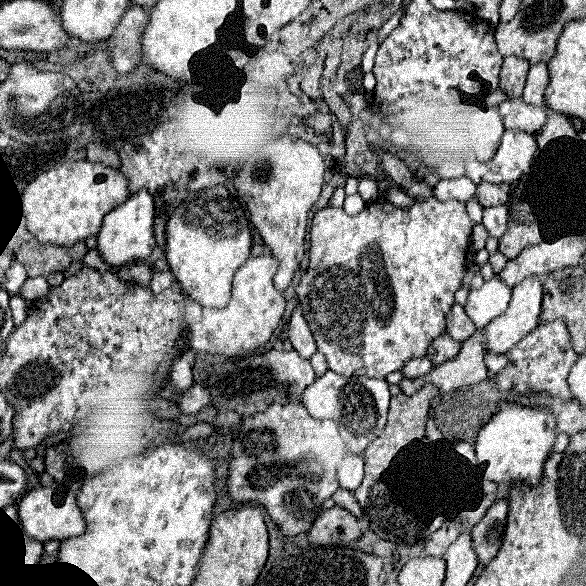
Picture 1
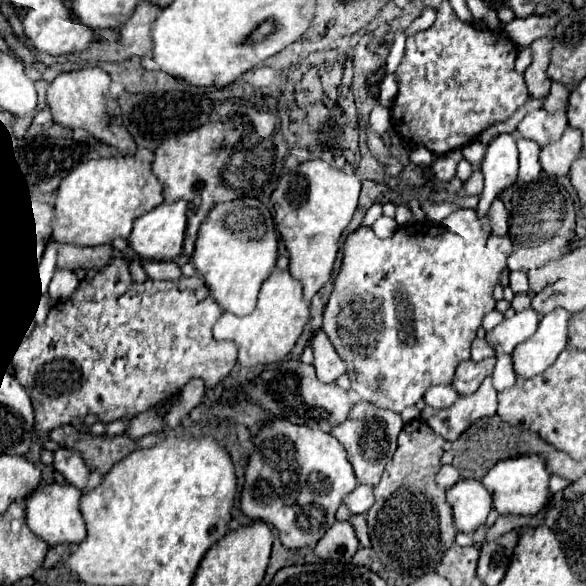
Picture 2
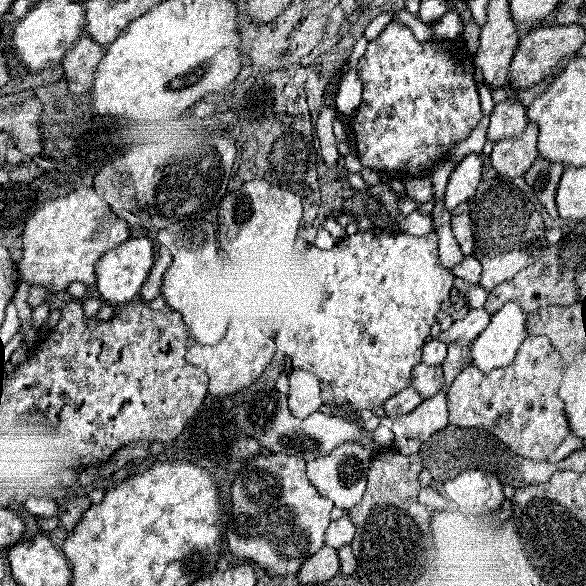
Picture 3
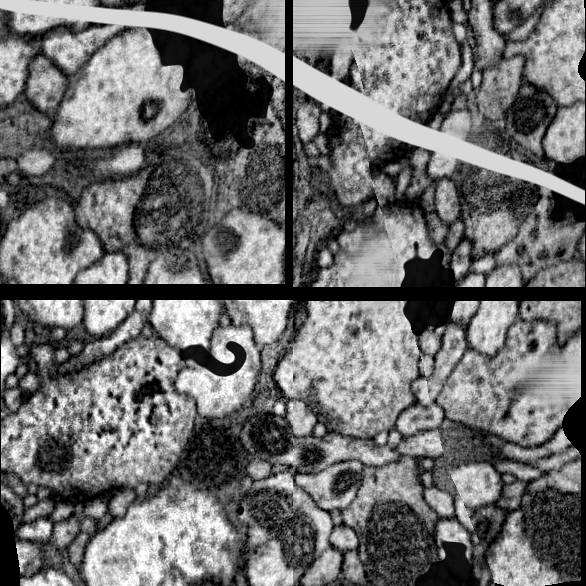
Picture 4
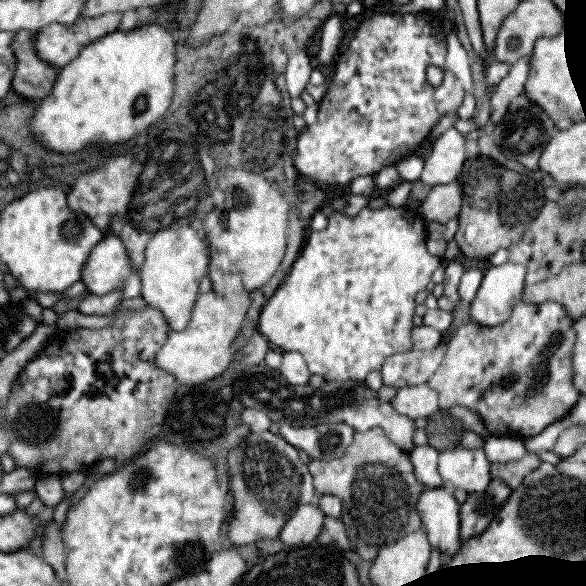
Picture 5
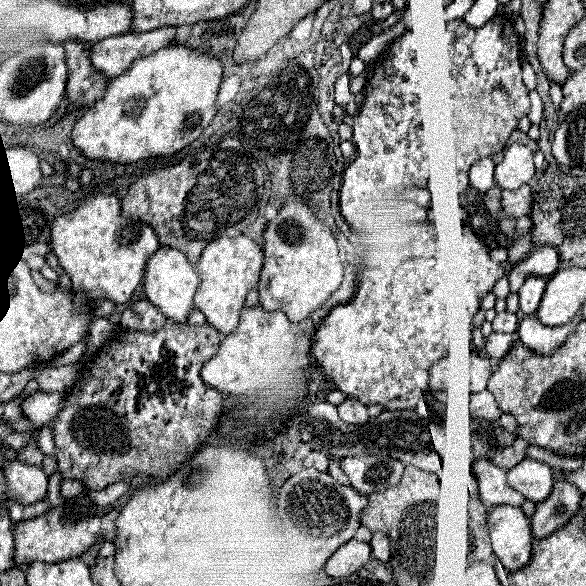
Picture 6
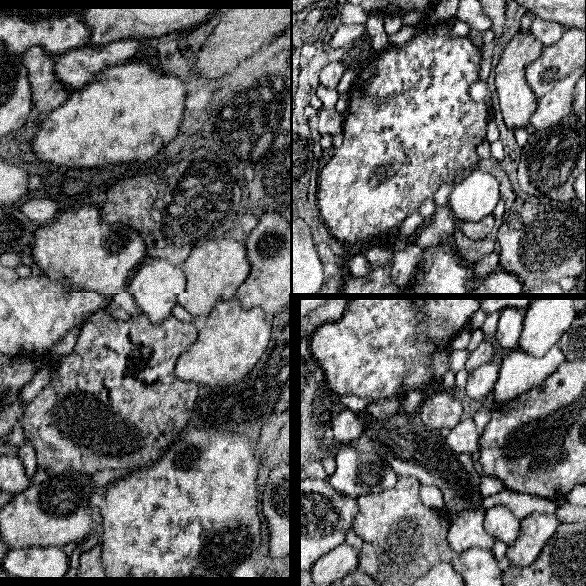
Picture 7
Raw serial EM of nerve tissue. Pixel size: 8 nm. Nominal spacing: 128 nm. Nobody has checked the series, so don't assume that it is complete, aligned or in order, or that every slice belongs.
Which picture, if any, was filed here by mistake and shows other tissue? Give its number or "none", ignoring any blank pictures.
none

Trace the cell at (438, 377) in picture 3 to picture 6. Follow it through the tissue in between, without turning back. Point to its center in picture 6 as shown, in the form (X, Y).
(498, 345)

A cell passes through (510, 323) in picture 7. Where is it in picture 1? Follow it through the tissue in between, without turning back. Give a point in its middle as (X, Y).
(491, 301)

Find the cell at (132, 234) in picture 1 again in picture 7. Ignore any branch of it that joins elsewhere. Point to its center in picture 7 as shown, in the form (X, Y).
(156, 292)

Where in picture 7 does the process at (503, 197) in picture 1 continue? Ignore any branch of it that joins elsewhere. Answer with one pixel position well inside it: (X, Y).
(476, 231)

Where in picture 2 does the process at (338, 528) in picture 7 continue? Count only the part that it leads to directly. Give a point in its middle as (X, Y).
(296, 480)

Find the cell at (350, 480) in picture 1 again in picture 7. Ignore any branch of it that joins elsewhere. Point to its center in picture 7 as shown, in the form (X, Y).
(368, 560)

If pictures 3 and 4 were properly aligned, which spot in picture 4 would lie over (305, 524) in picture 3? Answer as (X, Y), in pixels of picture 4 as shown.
(299, 534)

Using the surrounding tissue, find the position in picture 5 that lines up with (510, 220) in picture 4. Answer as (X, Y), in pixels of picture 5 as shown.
(504, 227)

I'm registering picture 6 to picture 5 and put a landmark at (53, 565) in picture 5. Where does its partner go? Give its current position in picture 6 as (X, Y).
(92, 568)

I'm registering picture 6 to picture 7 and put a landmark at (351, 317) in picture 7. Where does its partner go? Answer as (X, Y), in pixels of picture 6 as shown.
(365, 312)

